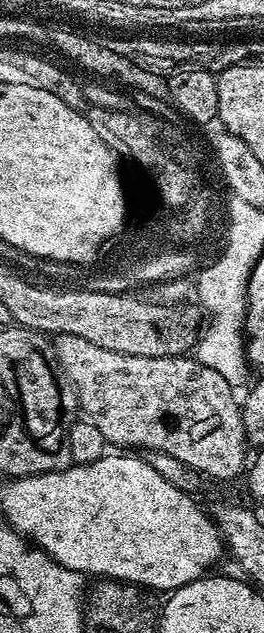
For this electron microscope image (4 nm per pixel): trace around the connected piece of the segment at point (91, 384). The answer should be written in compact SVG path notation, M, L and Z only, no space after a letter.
M65 333L51 338L50 349L59 372L68 376L84 408L83 416L98 427L109 446L125 445L128 451L162 451L205 478L217 477L220 481L245 472L244 416L238 397L236 401L232 394L233 386L217 371L188 355L122 355Z

